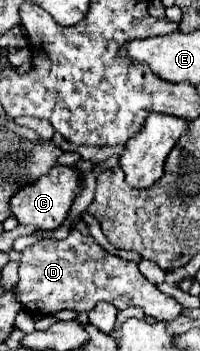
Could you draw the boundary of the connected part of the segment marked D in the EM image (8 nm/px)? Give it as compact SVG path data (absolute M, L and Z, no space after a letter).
M76 229L62 241L40 239L22 251L20 279L16 283L16 299L30 313L54 315L58 311L90 311L96 303L114 303L118 297L128 297L132 307L140 307L144 315L170 321L180 315L180 303L164 295L140 271L138 263L120 259L104 251L92 237L84 237Z

